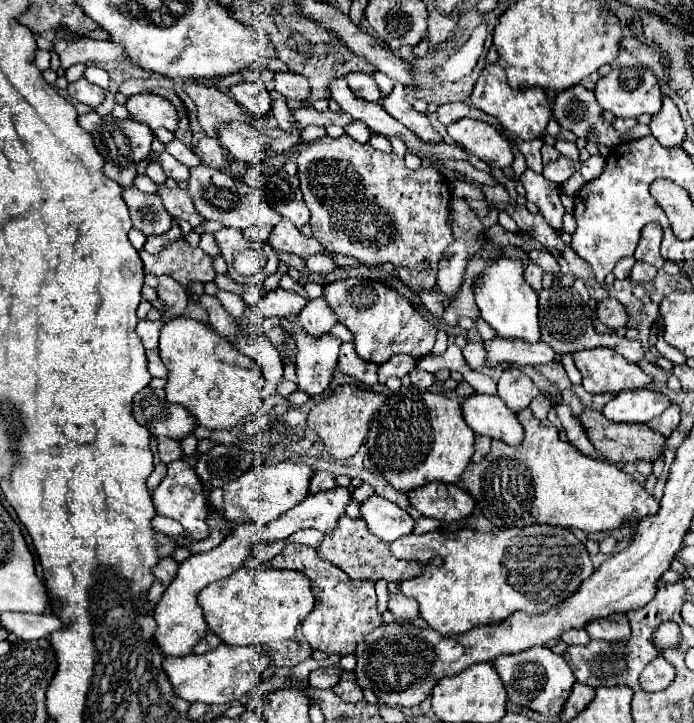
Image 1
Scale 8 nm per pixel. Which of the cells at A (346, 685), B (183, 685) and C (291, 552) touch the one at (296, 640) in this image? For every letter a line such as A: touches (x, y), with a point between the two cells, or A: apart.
A: apart
B: touches (252, 645)
C: touches (311, 592)

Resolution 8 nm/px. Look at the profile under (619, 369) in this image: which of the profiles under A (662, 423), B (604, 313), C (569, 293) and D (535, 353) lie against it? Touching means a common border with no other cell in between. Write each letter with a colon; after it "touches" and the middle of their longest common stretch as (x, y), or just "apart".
A: apart
B: apart
C: touches (609, 348)
D: apart

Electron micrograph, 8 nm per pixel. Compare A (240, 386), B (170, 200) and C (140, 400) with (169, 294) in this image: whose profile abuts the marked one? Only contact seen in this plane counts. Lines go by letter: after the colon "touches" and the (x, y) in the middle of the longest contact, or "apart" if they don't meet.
A: touches (174, 316)
B: apart
C: apart

